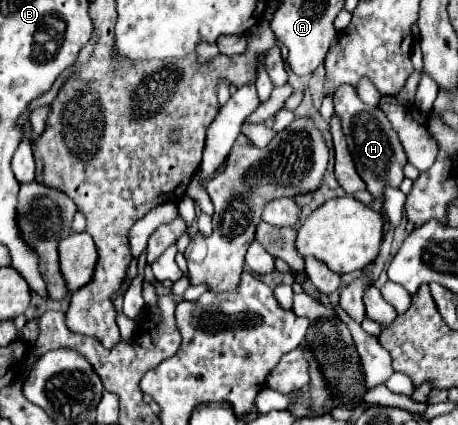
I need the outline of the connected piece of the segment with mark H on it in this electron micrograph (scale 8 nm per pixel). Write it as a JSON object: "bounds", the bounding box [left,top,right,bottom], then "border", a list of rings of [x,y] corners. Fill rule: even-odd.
{"bounds":[333,85,407,213],"border":[[[341,85],[339,91],[333,95],[333,103],[335,103],[335,115],[341,119],[341,127],[343,127],[349,151],[353,155],[357,173],[367,183],[367,191],[375,197],[375,203],[371,205],[371,209],[383,213],[383,209],[381,209],[383,189],[387,185],[399,187],[403,181],[403,167],[407,163],[403,145],[401,145],[397,133],[393,131],[391,123],[387,121],[385,113],[379,107],[371,107],[371,105],[363,103],[353,87]]]}

